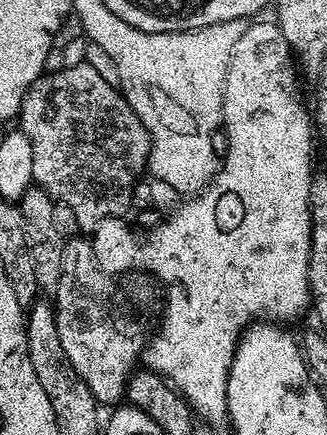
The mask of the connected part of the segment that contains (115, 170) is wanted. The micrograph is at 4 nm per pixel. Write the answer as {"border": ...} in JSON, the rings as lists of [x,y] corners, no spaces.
{"border":[[[84,63],[57,69],[56,73],[44,72],[31,84],[19,109],[17,124],[33,143],[34,184],[62,208],[64,205],[71,209],[77,224],[94,227],[110,217],[123,217],[126,209],[132,208],[133,187],[147,169],[151,136],[118,88],[105,83],[93,67]]]}

